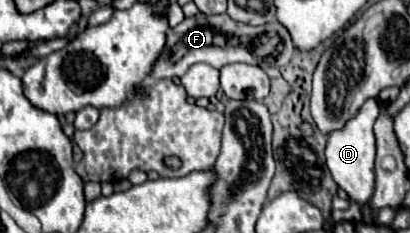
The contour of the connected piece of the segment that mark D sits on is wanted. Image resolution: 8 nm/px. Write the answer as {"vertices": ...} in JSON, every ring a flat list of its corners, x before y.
{"vertices":[[368,98,358,114,350,118,344,128,328,134,326,142,326,166,334,178,334,182,348,192,350,200,358,204,366,204,374,190,374,156,376,156,376,138,374,138,374,122,380,114,380,104,376,98]]}

